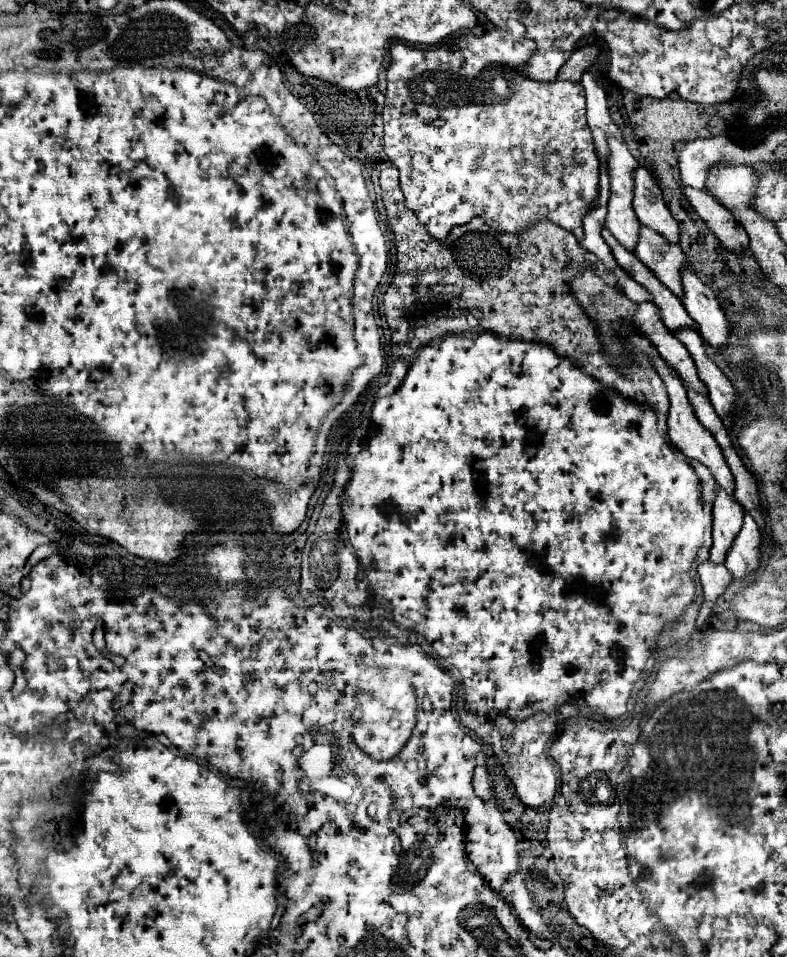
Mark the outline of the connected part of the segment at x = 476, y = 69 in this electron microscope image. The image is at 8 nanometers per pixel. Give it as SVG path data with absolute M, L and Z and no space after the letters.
M508 21L506 29L494 29L494 31L488 31L484 35L480 35L480 37L466 35L464 39L466 41L464 41L462 49L448 49L444 45L422 49L422 47L412 47L412 45L406 45L406 43L394 43L390 47L390 67L386 71L388 89L386 89L386 103L384 103L384 111L382 111L384 151L386 151L388 159L392 161L392 165L400 171L400 189L404 193L406 207L410 211L414 211L418 221L438 241L444 241L454 227L470 223L474 217L484 219L484 223L488 227L494 227L500 233L524 233L536 221L548 219L548 221L560 225L562 229L574 233L578 241L584 239L582 219L598 203L598 195L600 195L598 193L598 175L600 175L598 167L600 167L600 161L598 161L596 149L592 147L592 133L588 131L588 125L586 125L586 103L584 103L584 89L582 89L582 83L580 82L582 75L590 69L590 65L596 63L598 47L596 45L586 45L586 47L575 49L568 61L561 67L561 70L564 71L559 73L556 81L544 83L544 81L528 79L522 73L528 59L530 59L530 55L532 55L532 51L536 49L534 41L524 37L522 23Z

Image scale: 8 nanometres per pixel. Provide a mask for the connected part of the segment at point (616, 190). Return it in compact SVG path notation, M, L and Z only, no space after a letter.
M608 139L608 143L612 195L608 201L606 227L628 251L632 251L632 247L636 247L636 231L640 229L640 221L632 211L632 167L640 167L640 163L632 157L624 141Z

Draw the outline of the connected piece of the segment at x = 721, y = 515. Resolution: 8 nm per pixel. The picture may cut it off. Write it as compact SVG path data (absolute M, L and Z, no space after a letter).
M716 487L716 501L714 501L714 545L710 549L712 563L724 563L728 547L732 547L732 539L740 533L744 523L744 509L730 497L726 491Z

